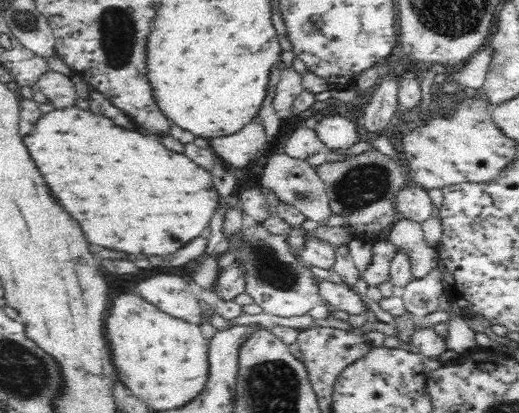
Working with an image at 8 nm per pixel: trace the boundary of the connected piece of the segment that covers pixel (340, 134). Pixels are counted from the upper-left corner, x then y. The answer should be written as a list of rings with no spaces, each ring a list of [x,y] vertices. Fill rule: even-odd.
[[[332,114],[318,120],[314,129],[328,150],[332,148],[335,150],[347,149],[361,138],[357,131],[357,123],[349,117],[339,114]]]

